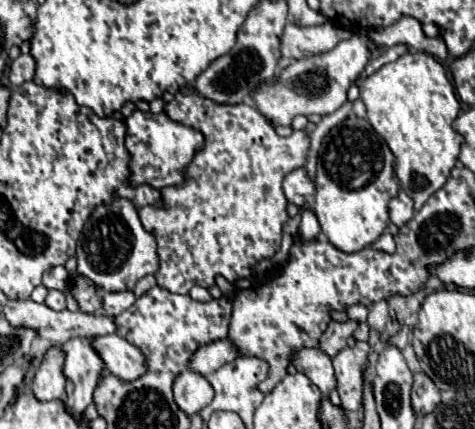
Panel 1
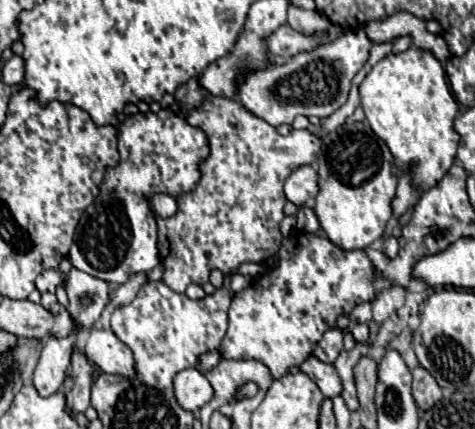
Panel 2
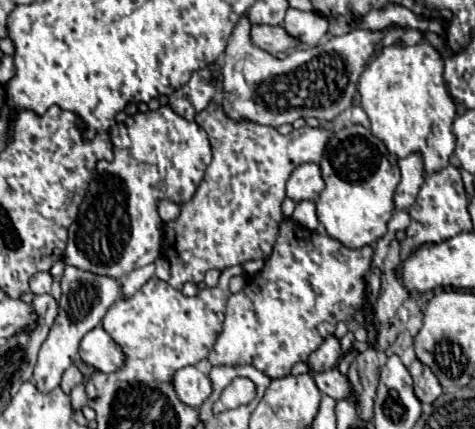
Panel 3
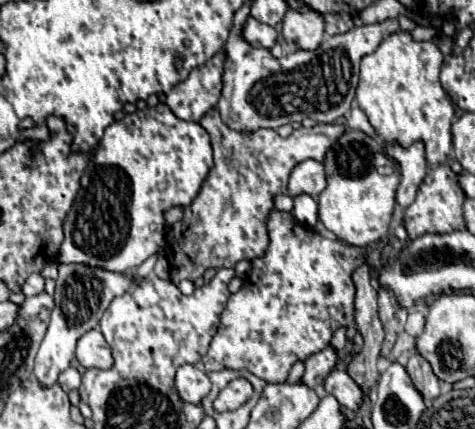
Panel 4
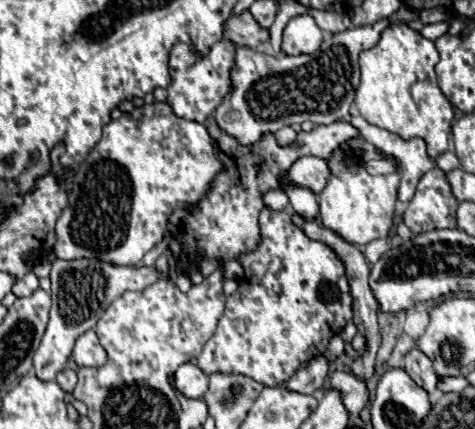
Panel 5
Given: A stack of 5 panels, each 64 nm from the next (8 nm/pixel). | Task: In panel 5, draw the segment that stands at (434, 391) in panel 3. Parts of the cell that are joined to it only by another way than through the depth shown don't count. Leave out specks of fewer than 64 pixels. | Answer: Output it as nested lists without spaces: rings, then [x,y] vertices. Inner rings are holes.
[[[416,346],[406,354],[406,372],[426,392],[436,390],[438,376],[432,368],[432,360],[428,356],[424,356],[424,352],[420,352]]]

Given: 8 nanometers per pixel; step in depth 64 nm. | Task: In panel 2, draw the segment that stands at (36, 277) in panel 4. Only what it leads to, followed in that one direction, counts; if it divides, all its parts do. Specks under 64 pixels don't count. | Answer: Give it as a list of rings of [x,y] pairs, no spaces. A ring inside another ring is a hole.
[[[44,270],[38,278],[36,278],[36,288],[40,292],[54,292],[56,286],[60,284],[60,274],[56,270]]]

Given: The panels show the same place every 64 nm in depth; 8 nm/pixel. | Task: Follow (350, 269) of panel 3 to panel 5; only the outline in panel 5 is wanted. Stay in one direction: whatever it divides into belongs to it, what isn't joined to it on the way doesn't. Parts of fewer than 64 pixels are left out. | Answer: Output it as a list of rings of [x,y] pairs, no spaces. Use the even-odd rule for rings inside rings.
[[[262,208],[260,212],[260,244],[256,246],[256,250],[252,252],[244,252],[236,258],[242,268],[244,268],[244,274],[242,278],[238,280],[238,290],[226,298],[226,308],[224,308],[224,314],[218,322],[218,328],[214,332],[214,336],[206,342],[202,354],[198,356],[198,366],[202,368],[204,374],[244,374],[264,386],[282,386],[284,380],[288,380],[296,370],[300,370],[302,364],[306,364],[308,360],[324,354],[330,338],[334,334],[338,334],[350,320],[352,320],[352,296],[350,296],[350,290],[348,290],[348,280],[346,280],[346,272],[344,272],[344,266],[340,264],[340,260],[336,258],[336,254],[316,242],[316,240],[310,240],[304,232],[300,232],[300,228],[296,228],[288,216],[288,210],[282,210],[282,212],[276,212],[276,210],[270,210],[270,208]]]

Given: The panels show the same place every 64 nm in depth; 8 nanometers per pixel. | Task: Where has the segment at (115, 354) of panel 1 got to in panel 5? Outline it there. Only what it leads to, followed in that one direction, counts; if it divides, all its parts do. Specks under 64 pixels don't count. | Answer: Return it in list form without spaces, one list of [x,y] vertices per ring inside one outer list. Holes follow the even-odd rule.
[[[94,330],[84,332],[74,344],[72,358],[78,366],[100,366],[104,364],[104,348],[100,348],[98,336]]]

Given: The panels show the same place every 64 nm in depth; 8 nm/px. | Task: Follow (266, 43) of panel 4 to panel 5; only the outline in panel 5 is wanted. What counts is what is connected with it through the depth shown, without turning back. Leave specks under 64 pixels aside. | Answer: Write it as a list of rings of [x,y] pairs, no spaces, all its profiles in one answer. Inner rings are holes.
[[[248,10],[242,14],[232,14],[224,22],[224,38],[232,40],[238,46],[248,46],[248,48],[258,48],[258,44],[270,40],[270,32],[262,30],[254,20]]]

